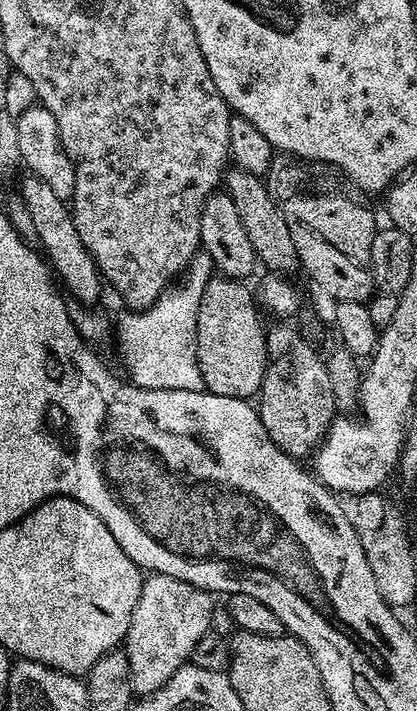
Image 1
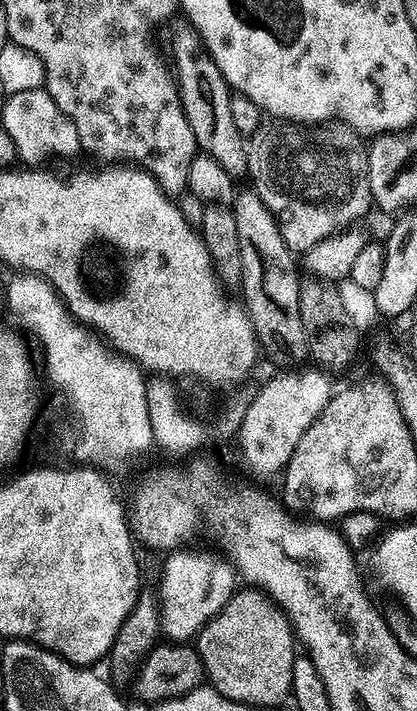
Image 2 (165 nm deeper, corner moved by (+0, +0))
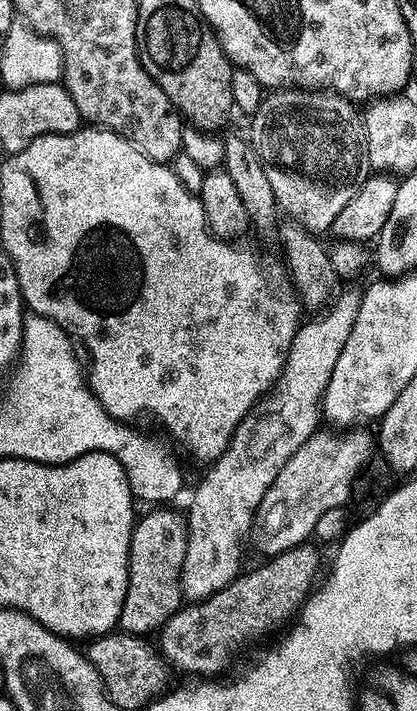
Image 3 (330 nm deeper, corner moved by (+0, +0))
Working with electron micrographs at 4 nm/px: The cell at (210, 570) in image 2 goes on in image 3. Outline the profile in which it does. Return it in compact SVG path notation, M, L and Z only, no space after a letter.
M359 287L337 291L327 307L313 315L316 316L313 320L305 319L301 323L294 342L290 342L290 354L280 383L263 405L264 413L257 420L249 419L236 428L228 449L201 478L192 496L192 505L186 508L188 546L182 586L189 601L205 600L241 575L240 543L251 533L252 519L262 498L266 498L266 490L270 490L274 478L278 478L278 470L290 462L298 446L317 435L316 423L322 420L324 391L330 374L334 374L342 346L346 346L346 338L354 330L361 295Z

